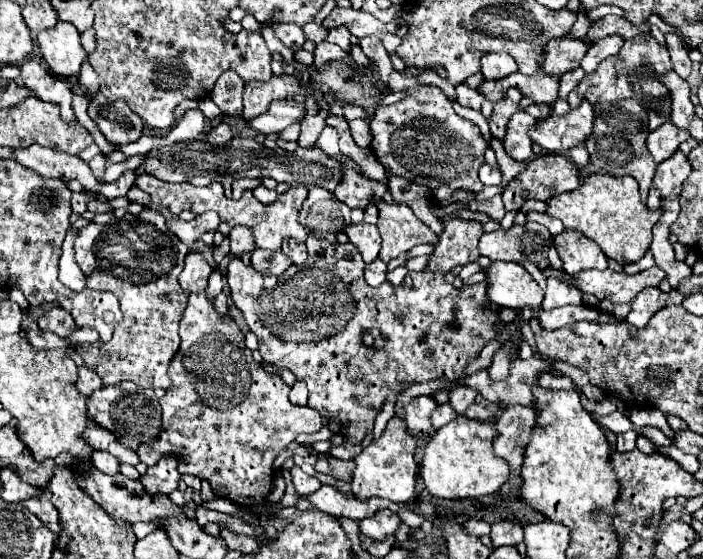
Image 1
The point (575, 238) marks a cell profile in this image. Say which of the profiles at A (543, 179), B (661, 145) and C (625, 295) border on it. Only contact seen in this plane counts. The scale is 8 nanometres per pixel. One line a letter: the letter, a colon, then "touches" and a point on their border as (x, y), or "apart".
A: apart
B: apart
C: touches (584, 270)

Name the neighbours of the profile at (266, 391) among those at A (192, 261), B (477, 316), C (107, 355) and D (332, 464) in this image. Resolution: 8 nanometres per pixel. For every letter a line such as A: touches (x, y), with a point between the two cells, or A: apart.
A: touches (197, 292)
B: touches (318, 413)
C: touches (179, 343)
D: apart

